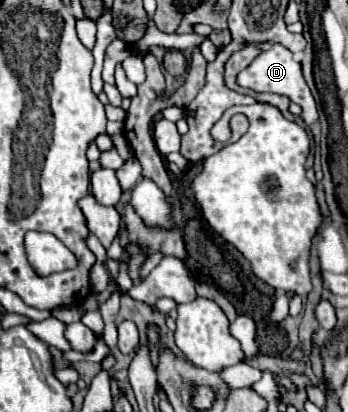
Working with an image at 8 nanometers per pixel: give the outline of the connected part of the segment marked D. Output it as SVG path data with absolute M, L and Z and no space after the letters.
M273 45L269 51L263 51L243 73L239 73L237 83L241 87L253 89L253 91L265 91L265 93L281 93L287 95L293 103L303 107L303 119L307 125L319 121L319 113L317 113L317 103L313 99L311 89L307 87L303 73L301 73L301 65L293 59L293 53L289 49L285 49L283 45Z

